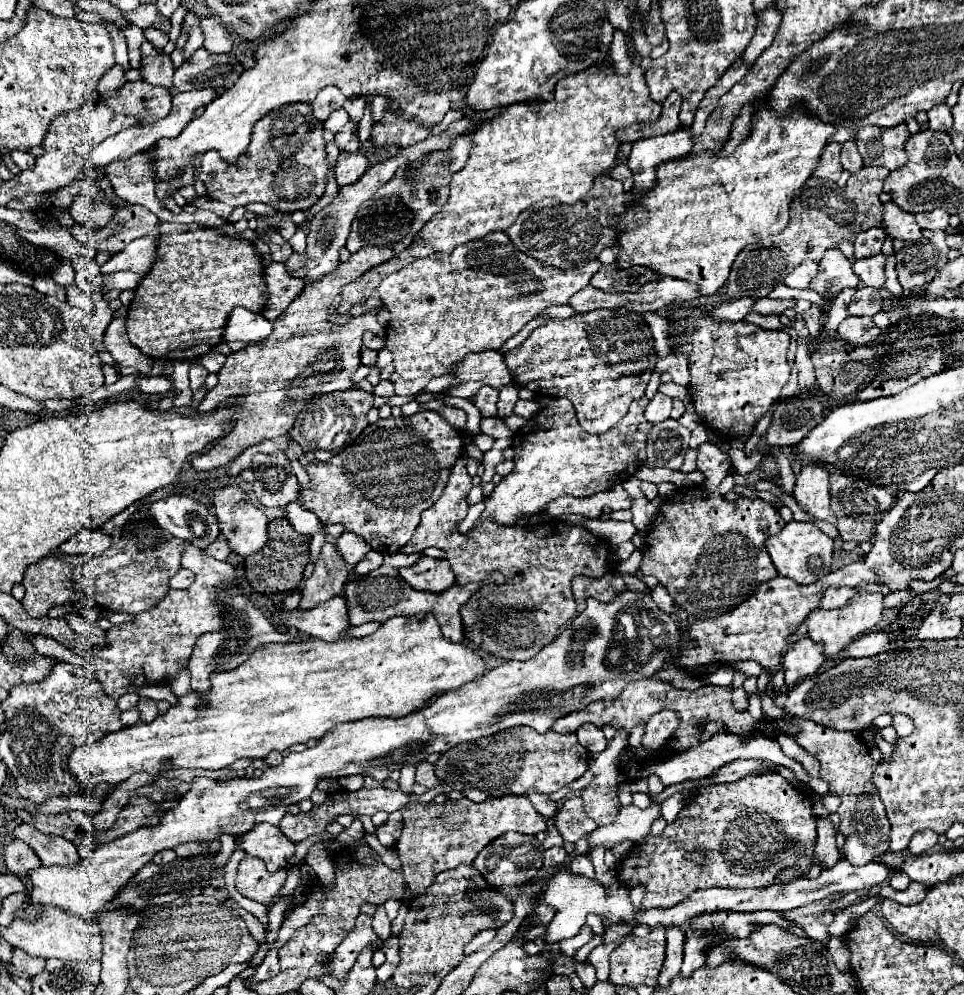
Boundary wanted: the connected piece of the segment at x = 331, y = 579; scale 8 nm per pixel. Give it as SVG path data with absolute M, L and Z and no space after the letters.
M332 542L322 546L318 560L314 562L312 576L304 582L300 608L314 608L334 596L338 596L346 584L348 568L340 552Z

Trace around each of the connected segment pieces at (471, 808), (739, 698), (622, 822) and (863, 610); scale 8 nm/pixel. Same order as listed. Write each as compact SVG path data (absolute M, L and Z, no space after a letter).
M504 794L490 796L484 802L472 802L468 798L446 800L444 804L408 802L408 806L404 808L404 828L398 840L398 852L404 878L412 894L424 894L434 876L438 876L440 872L456 868L462 862L472 864L472 860L484 846L510 830L522 834L538 834L546 830L544 818L534 810L532 802L526 796Z
M738 672L738 674L734 674L734 684L732 684L732 704L734 704L734 708L738 712L746 712L748 710L748 694L742 688L744 678L746 678L746 674Z
M650 804L646 810L640 810L636 806L624 806L620 808L616 822L596 828L590 834L590 848L600 844L612 848L614 844L624 840L632 840L634 844L638 844L650 832L650 826L658 816L660 816L660 804Z
M858 590L856 596L852 600L848 600L848 604L834 608L834 610L814 610L808 614L806 624L808 624L808 636L816 642L824 644L824 654L826 656L838 656L850 642L856 640L856 636L868 632L872 626L876 626L880 622L882 616L882 600L884 594L880 592L864 592Z

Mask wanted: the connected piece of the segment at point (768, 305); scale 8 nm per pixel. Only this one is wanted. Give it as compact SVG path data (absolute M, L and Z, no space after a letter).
M762 298L762 300L756 300L754 312L760 312L760 314L782 314L784 310L794 308L794 306L796 306L796 300L772 300L772 298Z

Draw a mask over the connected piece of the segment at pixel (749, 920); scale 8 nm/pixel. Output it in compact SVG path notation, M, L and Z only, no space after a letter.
M762 910L762 912L706 912L704 916L696 916L696 920L688 922L688 928L680 928L684 932L684 964L682 964L682 976L690 976L694 970L702 968L706 964L706 952L712 948L712 944L720 944L720 940L726 938L746 938L752 934L756 926L764 924L776 924L780 928L796 926L794 922L788 922L780 918L778 912Z

